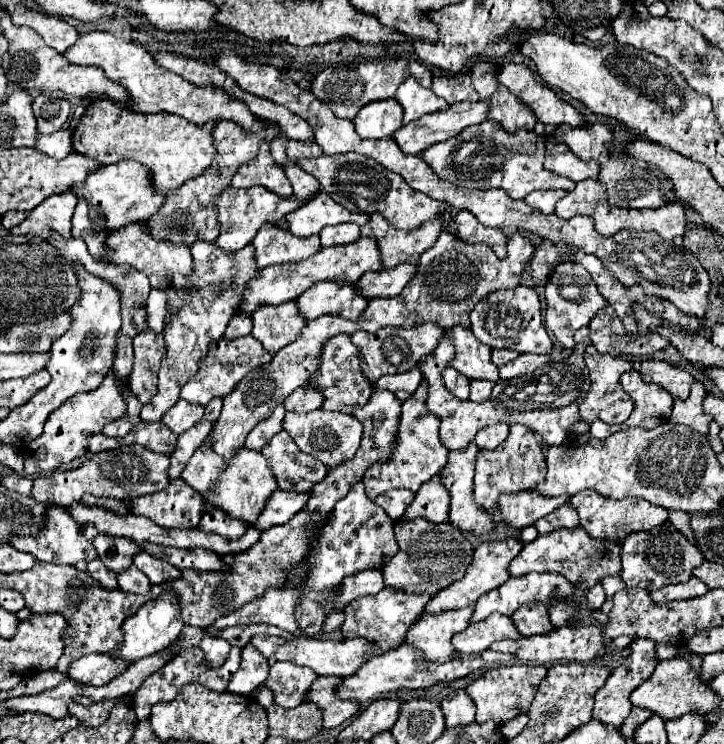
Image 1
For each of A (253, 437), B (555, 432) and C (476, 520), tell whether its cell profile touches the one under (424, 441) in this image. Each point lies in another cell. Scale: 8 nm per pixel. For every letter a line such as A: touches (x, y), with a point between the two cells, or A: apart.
A: apart
B: touches (433, 415)
C: touches (444, 462)

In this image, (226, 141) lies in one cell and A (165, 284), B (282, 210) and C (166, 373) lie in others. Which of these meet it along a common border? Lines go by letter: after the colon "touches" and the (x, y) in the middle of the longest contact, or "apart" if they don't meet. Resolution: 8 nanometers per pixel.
A: touches (165, 239)
B: touches (217, 197)
C: touches (202, 240)

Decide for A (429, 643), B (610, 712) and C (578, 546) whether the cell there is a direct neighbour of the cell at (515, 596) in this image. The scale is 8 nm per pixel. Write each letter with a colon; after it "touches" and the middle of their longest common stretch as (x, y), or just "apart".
A: touches (472, 614)
B: apart
C: touches (548, 572)

